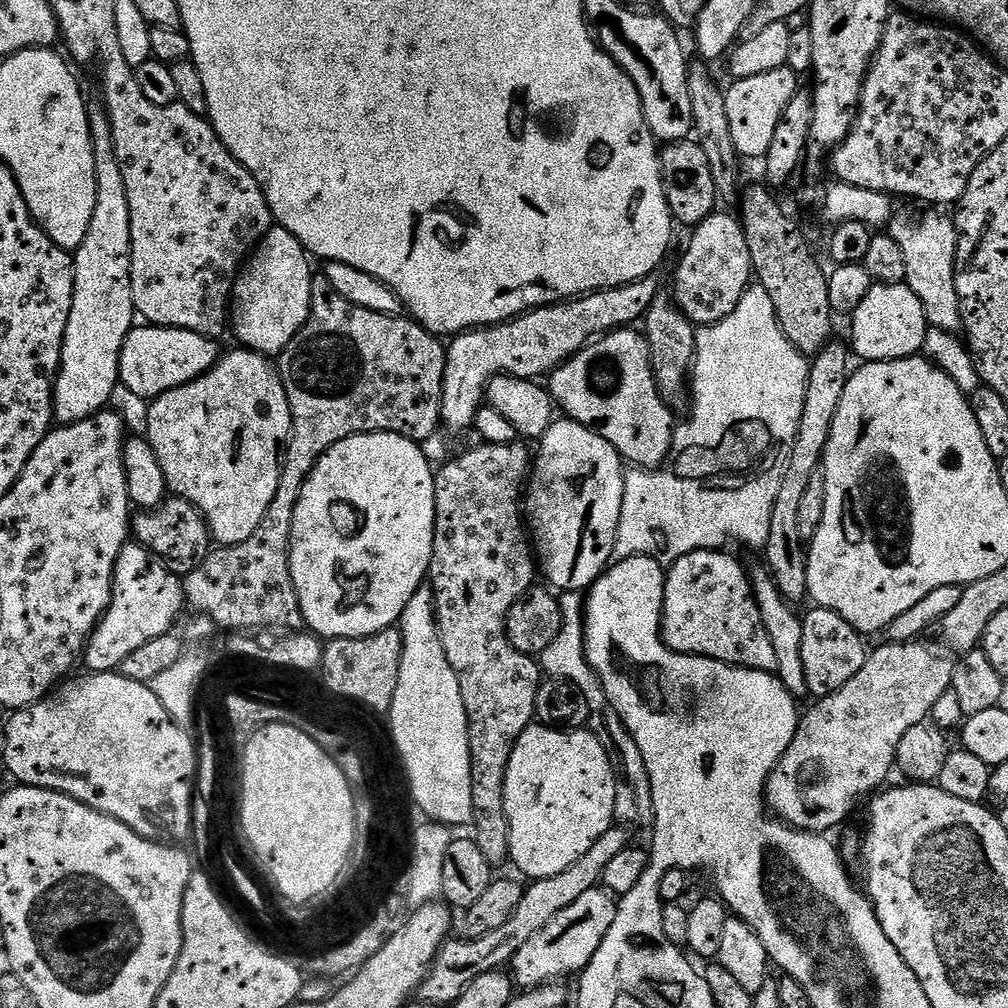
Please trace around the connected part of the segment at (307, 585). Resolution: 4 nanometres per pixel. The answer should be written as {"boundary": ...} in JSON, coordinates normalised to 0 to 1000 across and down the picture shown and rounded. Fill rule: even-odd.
{"boundary":[[[361,429],[357,433],[344,433],[342,437],[327,442],[327,446],[319,450],[319,454],[313,459],[312,466],[300,482],[296,502],[292,502],[288,569],[296,585],[296,597],[304,603],[303,620],[322,636],[370,631],[390,622],[396,616],[399,605],[403,605],[403,597],[407,597],[407,593],[411,593],[414,585],[422,582],[426,574],[431,546],[431,522],[433,521],[433,474],[431,464],[425,461],[425,456],[417,444],[420,443],[414,438],[404,437],[402,433],[396,433],[390,429]]]}

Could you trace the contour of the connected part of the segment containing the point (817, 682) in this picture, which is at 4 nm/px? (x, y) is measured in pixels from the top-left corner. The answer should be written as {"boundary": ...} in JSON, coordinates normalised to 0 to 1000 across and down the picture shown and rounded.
{"boundary":[[[803,602],[796,614],[796,662],[800,664],[800,681],[807,691],[822,690],[827,685],[835,685],[851,665],[861,656],[862,644],[857,643],[858,632],[850,627],[839,613],[827,605]]]}

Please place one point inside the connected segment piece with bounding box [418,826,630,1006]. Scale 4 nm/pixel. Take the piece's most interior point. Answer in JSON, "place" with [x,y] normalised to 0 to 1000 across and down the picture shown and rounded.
{"place":[454,954]}

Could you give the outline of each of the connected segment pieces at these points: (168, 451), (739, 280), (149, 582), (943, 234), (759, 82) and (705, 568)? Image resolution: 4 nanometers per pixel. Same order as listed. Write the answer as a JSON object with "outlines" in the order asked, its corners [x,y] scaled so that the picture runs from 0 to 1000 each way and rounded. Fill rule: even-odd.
{"outlines":[[[[249,347],[223,348],[214,362],[195,377],[156,393],[146,402],[145,436],[161,458],[168,485],[188,498],[202,512],[215,541],[239,540],[256,526],[276,487],[280,449],[290,431],[290,412],[275,362],[265,352]]],[[[711,208],[702,214],[695,222],[689,223],[686,227],[687,235],[683,238],[683,247],[679,250],[679,255],[675,258],[675,263],[671,266],[671,290],[669,289],[669,297],[671,303],[677,310],[681,312],[681,315],[686,317],[691,323],[701,323],[703,321],[711,321],[716,319],[716,315],[720,315],[732,304],[732,300],[738,295],[738,290],[741,288],[748,278],[746,269],[746,257],[744,256],[744,244],[740,244],[740,232],[738,231],[738,223],[734,221],[729,213],[721,214],[717,208]]],[[[128,538],[117,550],[117,558],[113,562],[113,573],[111,574],[111,596],[104,605],[102,613],[95,619],[91,632],[87,635],[87,642],[83,644],[81,659],[88,668],[116,666],[133,649],[133,645],[145,641],[145,637],[153,637],[153,633],[161,633],[172,626],[175,614],[179,606],[184,606],[183,577],[178,571],[174,571],[164,560],[152,550],[149,545],[141,540]]],[[[917,208],[914,214],[905,210],[890,209],[883,219],[883,232],[895,244],[899,255],[899,276],[897,281],[915,300],[919,315],[926,325],[951,330],[952,301],[948,287],[948,245],[950,232],[948,219],[943,213],[936,214],[933,208]]],[[[782,66],[764,69],[760,73],[748,73],[748,77],[726,79],[721,84],[720,117],[724,117],[724,137],[728,137],[730,152],[739,160],[753,160],[764,149],[764,140],[768,129],[776,118],[776,109],[780,109],[784,97],[788,97],[792,86],[792,72]]],[[[703,546],[700,548],[686,548],[677,554],[668,556],[662,564],[659,573],[659,604],[655,614],[655,631],[661,637],[661,641],[670,647],[685,649],[686,651],[699,651],[705,655],[711,655],[717,659],[725,659],[727,663],[747,663],[757,667],[769,668],[772,661],[772,652],[768,650],[768,637],[764,637],[764,629],[760,629],[760,621],[756,617],[756,609],[752,605],[750,590],[746,588],[746,576],[743,564],[737,563],[726,552],[721,552],[718,546]]]]}

